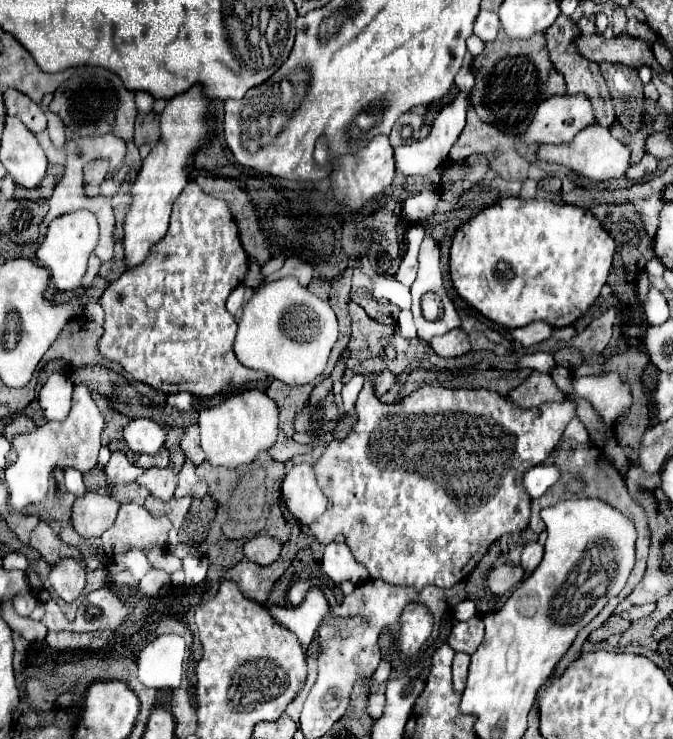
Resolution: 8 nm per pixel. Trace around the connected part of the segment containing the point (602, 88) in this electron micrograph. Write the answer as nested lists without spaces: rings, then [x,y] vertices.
[[[558,15],[558,19],[554,21],[554,25],[544,33],[546,37],[546,45],[548,45],[548,53],[550,53],[550,61],[552,65],[556,67],[558,73],[564,75],[566,79],[566,85],[568,85],[568,93],[574,95],[574,93],[584,93],[592,105],[594,105],[594,115],[596,115],[596,121],[604,127],[610,127],[612,121],[614,121],[614,103],[612,103],[612,97],[610,97],[610,91],[606,87],[606,79],[602,77],[600,69],[598,69],[598,63],[594,61],[588,61],[586,57],[582,57],[578,51],[576,51],[576,39],[580,37],[580,29],[576,27],[576,23],[568,17],[562,17]]]

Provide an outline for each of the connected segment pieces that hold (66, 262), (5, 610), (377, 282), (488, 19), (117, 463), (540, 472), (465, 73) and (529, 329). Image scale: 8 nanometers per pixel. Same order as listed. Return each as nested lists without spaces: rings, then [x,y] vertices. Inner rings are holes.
[[[80,209],[80,211],[64,213],[48,225],[48,233],[46,233],[40,249],[36,251],[36,257],[50,271],[50,279],[54,281],[56,289],[68,291],[68,289],[82,287],[82,279],[84,279],[84,273],[86,273],[86,263],[88,263],[88,257],[94,253],[96,245],[98,245],[96,215],[88,209]]]
[[[2,601],[2,615],[10,625],[10,629],[20,633],[26,641],[42,641],[46,637],[46,627],[40,621],[32,621],[28,617],[16,615],[10,601]]]
[[[366,257],[358,259],[360,261],[360,269],[363,273],[369,275],[374,282],[373,297],[376,299],[387,299],[399,308],[410,309],[411,293],[410,288],[402,285],[394,279],[387,279],[377,274]]]
[[[490,11],[478,13],[476,23],[474,23],[474,35],[478,35],[484,43],[488,43],[488,41],[496,39],[498,29],[500,29],[500,21],[498,21],[496,13],[490,13]]]
[[[114,451],[104,469],[106,469],[108,481],[114,485],[116,483],[134,483],[144,473],[144,469],[138,465],[132,465],[122,451]]]
[[[536,465],[524,473],[522,485],[532,499],[538,499],[546,493],[548,487],[552,487],[558,481],[558,477],[560,471],[554,465]]]
[[[462,67],[462,69],[456,73],[454,83],[458,85],[458,89],[460,89],[460,91],[470,93],[470,89],[474,87],[474,75],[470,73],[470,69],[468,69],[468,67]]]
[[[536,321],[536,323],[530,323],[530,325],[526,325],[526,327],[510,329],[508,335],[510,335],[514,341],[522,343],[524,347],[532,347],[532,345],[536,345],[536,343],[548,339],[550,333],[552,333],[552,329],[554,329],[554,327],[550,327],[548,323]]]

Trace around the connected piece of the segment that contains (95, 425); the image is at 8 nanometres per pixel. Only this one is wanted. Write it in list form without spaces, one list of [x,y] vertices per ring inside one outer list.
[[[78,383],[78,385],[74,385],[72,407],[66,421],[46,423],[44,427],[38,427],[36,431],[14,437],[12,449],[16,451],[16,461],[12,465],[8,465],[4,471],[12,507],[16,511],[22,511],[24,507],[28,507],[32,503],[42,501],[49,492],[49,474],[54,471],[54,467],[60,467],[60,469],[76,467],[82,473],[88,473],[96,465],[96,453],[100,449],[102,425],[104,425],[104,419],[98,411],[88,387]]]

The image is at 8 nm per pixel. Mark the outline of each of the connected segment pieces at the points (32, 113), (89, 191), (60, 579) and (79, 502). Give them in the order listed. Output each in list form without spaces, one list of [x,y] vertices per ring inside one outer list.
[[[6,89],[4,105],[6,105],[6,113],[18,117],[28,129],[32,129],[32,133],[40,133],[46,129],[44,111],[28,95],[24,95],[16,89]]]
[[[98,159],[86,167],[86,171],[84,171],[86,195],[94,197],[100,193],[100,183],[104,181],[106,173],[108,173],[108,161],[102,161],[102,159]]]
[[[62,559],[50,571],[50,585],[64,601],[76,601],[86,585],[84,565],[74,559]]]
[[[86,493],[74,501],[72,525],[82,537],[100,537],[112,527],[120,503],[108,495]]]

